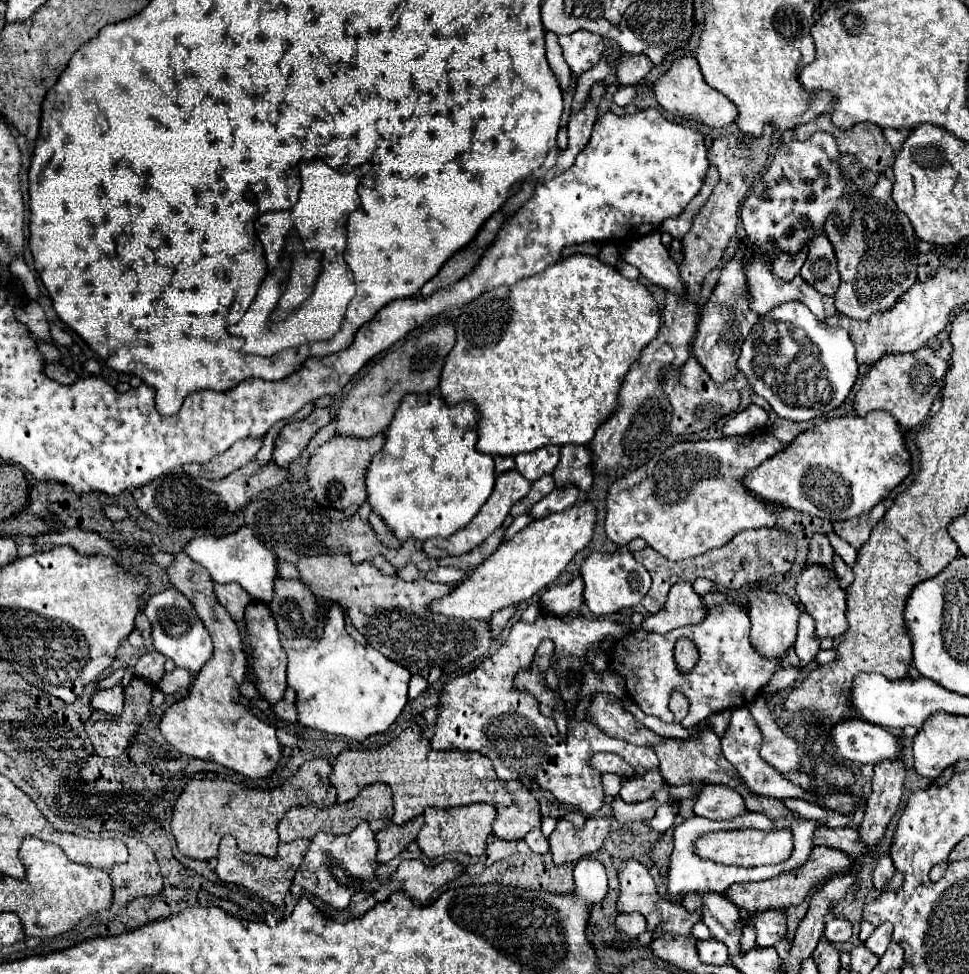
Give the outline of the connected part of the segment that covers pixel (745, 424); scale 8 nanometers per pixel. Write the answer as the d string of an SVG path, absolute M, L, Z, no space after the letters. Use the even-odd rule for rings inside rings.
M749 404L743 412L731 416L725 426L723 426L723 434L725 436L733 436L733 434L749 434L753 430L759 430L767 424L769 414L765 416L765 410L757 404Z

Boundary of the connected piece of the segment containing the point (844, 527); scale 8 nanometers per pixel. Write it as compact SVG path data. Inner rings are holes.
M877 504L869 514L859 516L859 518L851 518L851 520L843 520L843 522L835 522L833 530L839 538L847 540L853 548L861 548L867 540L869 540L869 532L871 528L883 518L885 514L885 504Z

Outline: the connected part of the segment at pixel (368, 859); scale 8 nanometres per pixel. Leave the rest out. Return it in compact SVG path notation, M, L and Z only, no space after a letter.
M361 822L347 836L317 834L311 840L309 852L305 854L293 882L297 886L301 886L305 892L319 896L321 902L325 902L337 910L343 910L349 906L351 896L355 892L367 890L371 880L375 878L375 870L377 870L375 854L377 854L377 842L375 842L375 836L367 822Z

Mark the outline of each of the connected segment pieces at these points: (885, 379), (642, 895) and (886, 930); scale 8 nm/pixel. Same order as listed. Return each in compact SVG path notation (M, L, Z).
M923 346L909 354L881 356L881 360L875 362L863 378L863 386L855 396L855 412L865 416L873 410L887 410L895 416L901 428L911 430L919 426L927 418L931 404L941 396L943 378L949 370L949 364L951 362L939 358L931 346Z
M627 860L623 862L625 868L619 872L619 886L621 886L621 896L617 900L617 910L621 914L631 914L631 912L639 912L645 916L647 920L647 932L651 938L659 938L661 934L691 934L691 928L701 922L701 910L695 912L687 912L681 904L665 900L657 888L655 882L649 874L649 870L639 864L637 860Z
M887 922L879 928L875 928L875 932L867 938L865 946L875 954L875 956L883 956L887 946L891 944L891 934L893 934L893 926L889 926Z

